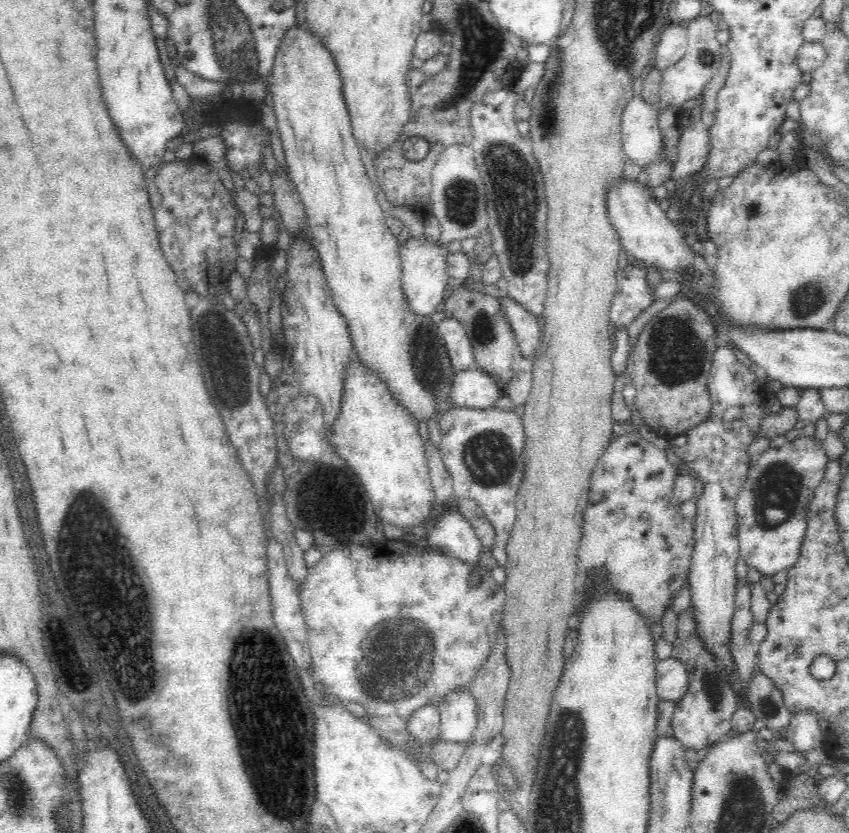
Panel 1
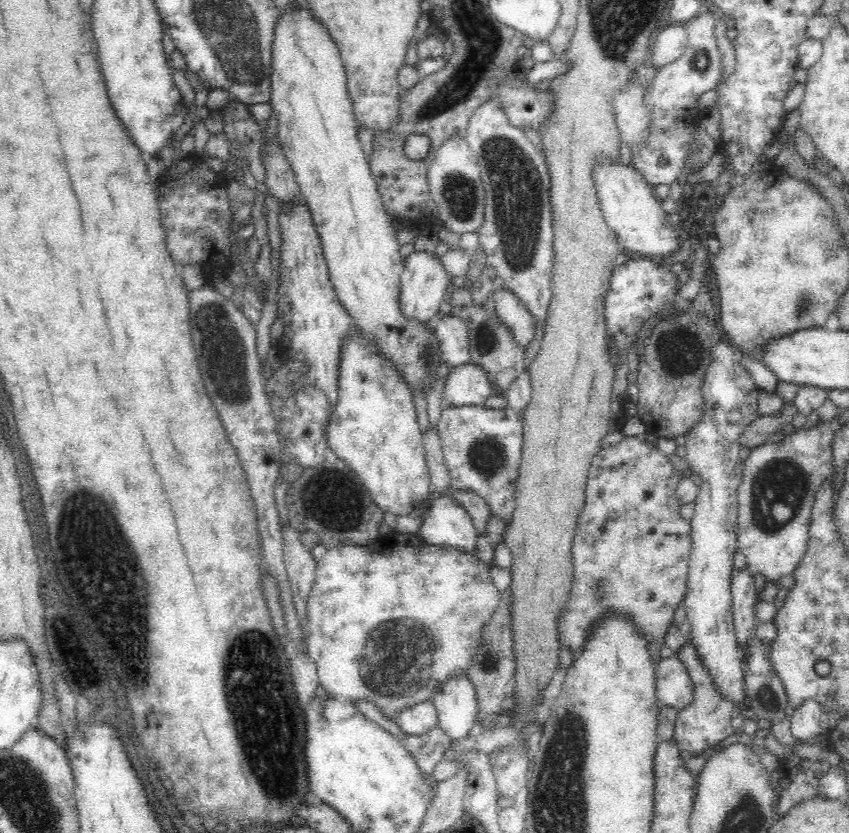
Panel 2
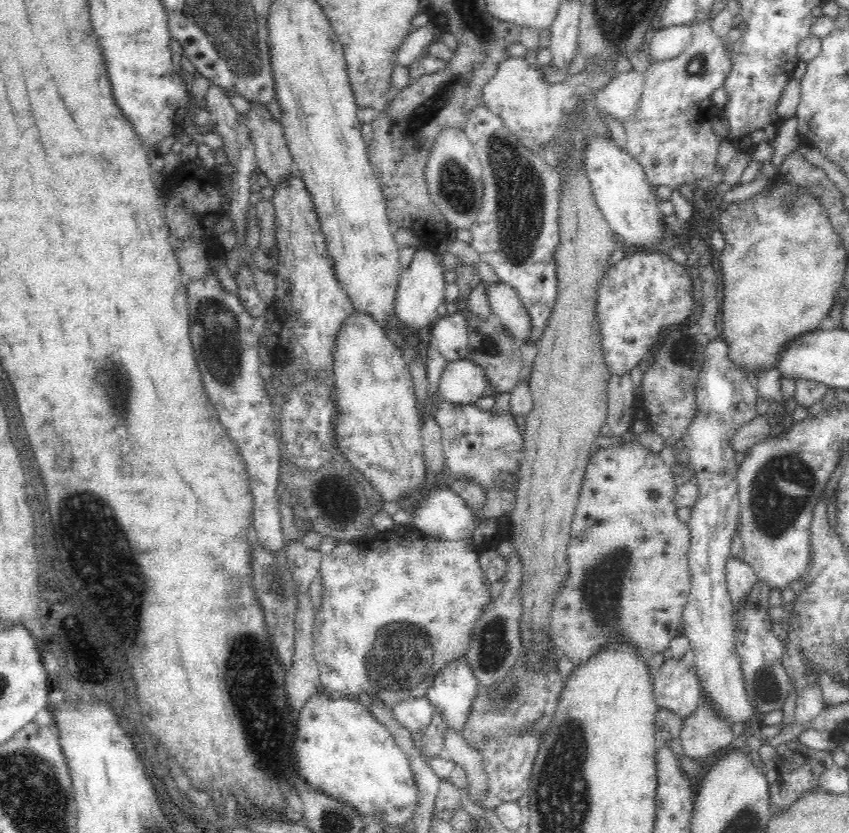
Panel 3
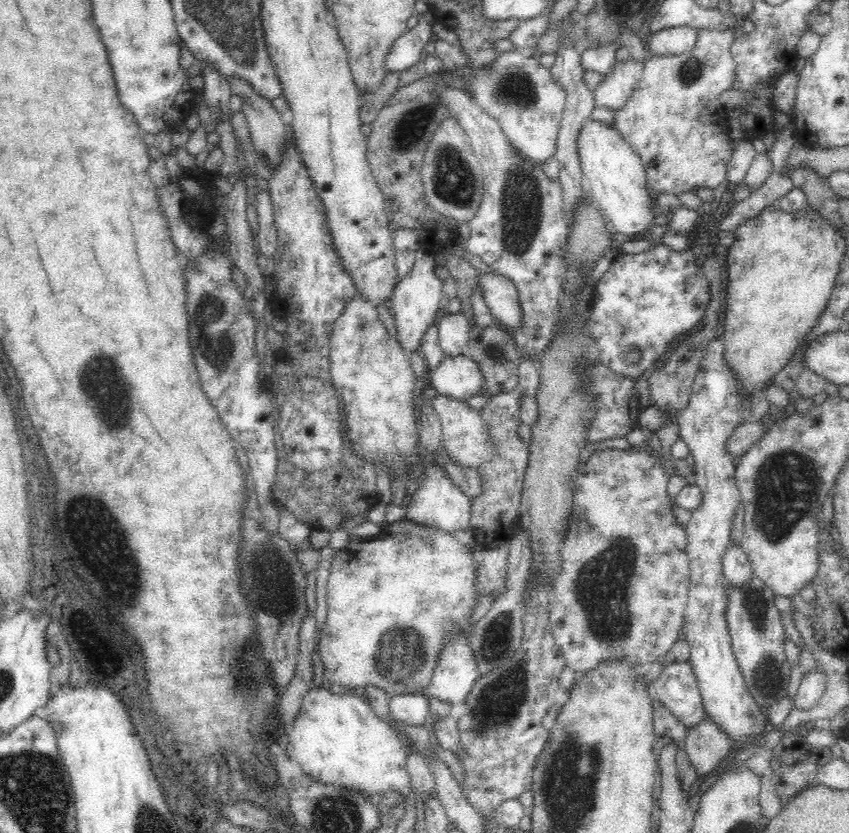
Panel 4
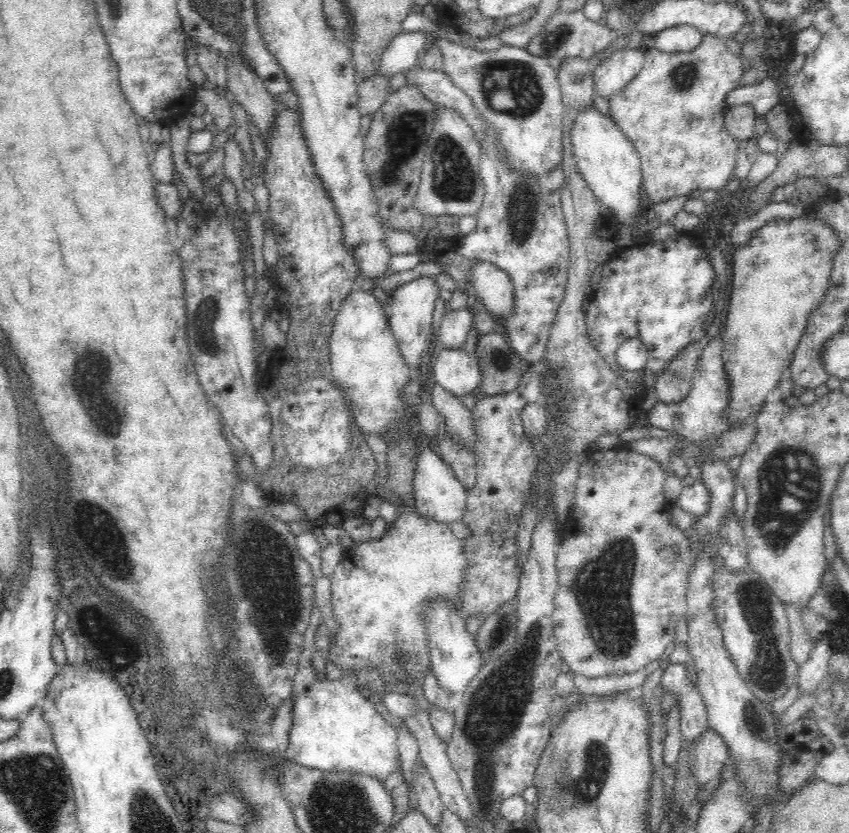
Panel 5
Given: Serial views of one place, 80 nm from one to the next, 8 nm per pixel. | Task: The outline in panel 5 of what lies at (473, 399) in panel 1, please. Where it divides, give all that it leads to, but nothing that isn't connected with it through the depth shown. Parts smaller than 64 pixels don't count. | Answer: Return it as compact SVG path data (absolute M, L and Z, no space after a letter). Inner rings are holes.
M442 348L433 362L434 380L456 396L477 394L481 383L478 358L466 348Z

